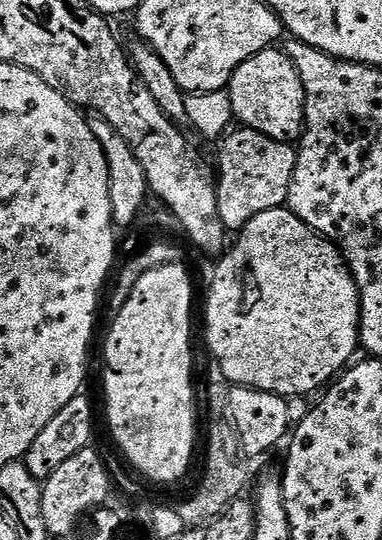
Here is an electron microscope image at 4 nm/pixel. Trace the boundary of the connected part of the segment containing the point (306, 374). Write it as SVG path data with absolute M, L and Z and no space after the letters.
M288 207L263 211L255 215L245 225L244 229L236 234L237 242L232 242L231 248L220 258L217 265L217 274L213 277L213 286L209 289L209 298L205 301L205 341L221 368L221 373L226 382L234 386L245 385L248 389L258 389L274 393L286 399L293 396L301 397L304 393L313 393L324 390L354 360L353 352L358 352L359 338L361 336L361 296L349 270L349 262L341 254L333 242L316 233L303 219L299 219Z

